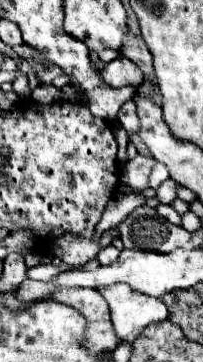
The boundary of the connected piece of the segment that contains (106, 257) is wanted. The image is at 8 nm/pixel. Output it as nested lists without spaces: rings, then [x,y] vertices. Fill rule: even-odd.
[[[108,245],[108,247],[104,247],[104,249],[98,253],[98,259],[100,259],[102,265],[110,265],[110,263],[116,261],[118,253],[120,253],[120,251],[118,251],[114,245]]]

